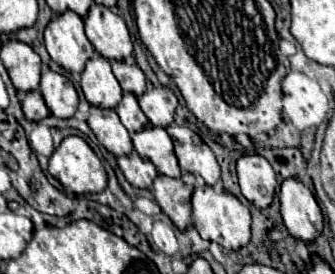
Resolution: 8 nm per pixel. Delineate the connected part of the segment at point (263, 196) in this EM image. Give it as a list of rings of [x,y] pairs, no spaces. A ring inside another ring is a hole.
[[[243,154],[237,160],[239,186],[243,196],[257,208],[267,208],[273,200],[277,178],[267,158],[259,154]]]

